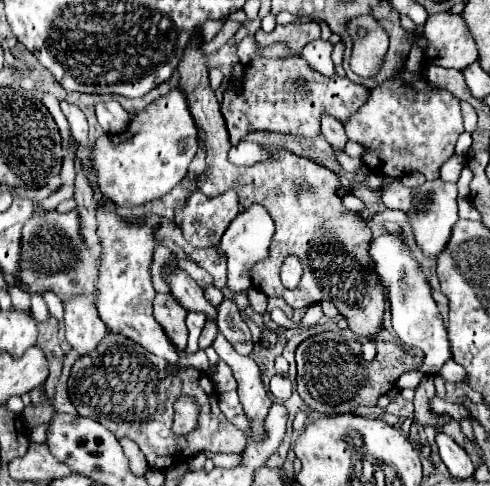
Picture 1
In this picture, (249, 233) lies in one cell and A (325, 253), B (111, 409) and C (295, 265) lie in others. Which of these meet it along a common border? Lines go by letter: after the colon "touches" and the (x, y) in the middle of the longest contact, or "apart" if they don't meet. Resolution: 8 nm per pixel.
A: touches (271, 238)
B: apart
C: apart

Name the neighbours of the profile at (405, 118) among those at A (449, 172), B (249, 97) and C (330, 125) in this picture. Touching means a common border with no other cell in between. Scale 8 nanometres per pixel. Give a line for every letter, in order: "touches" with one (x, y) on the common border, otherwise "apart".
A: touches (443, 163)
B: touches (359, 108)
C: touches (346, 133)

